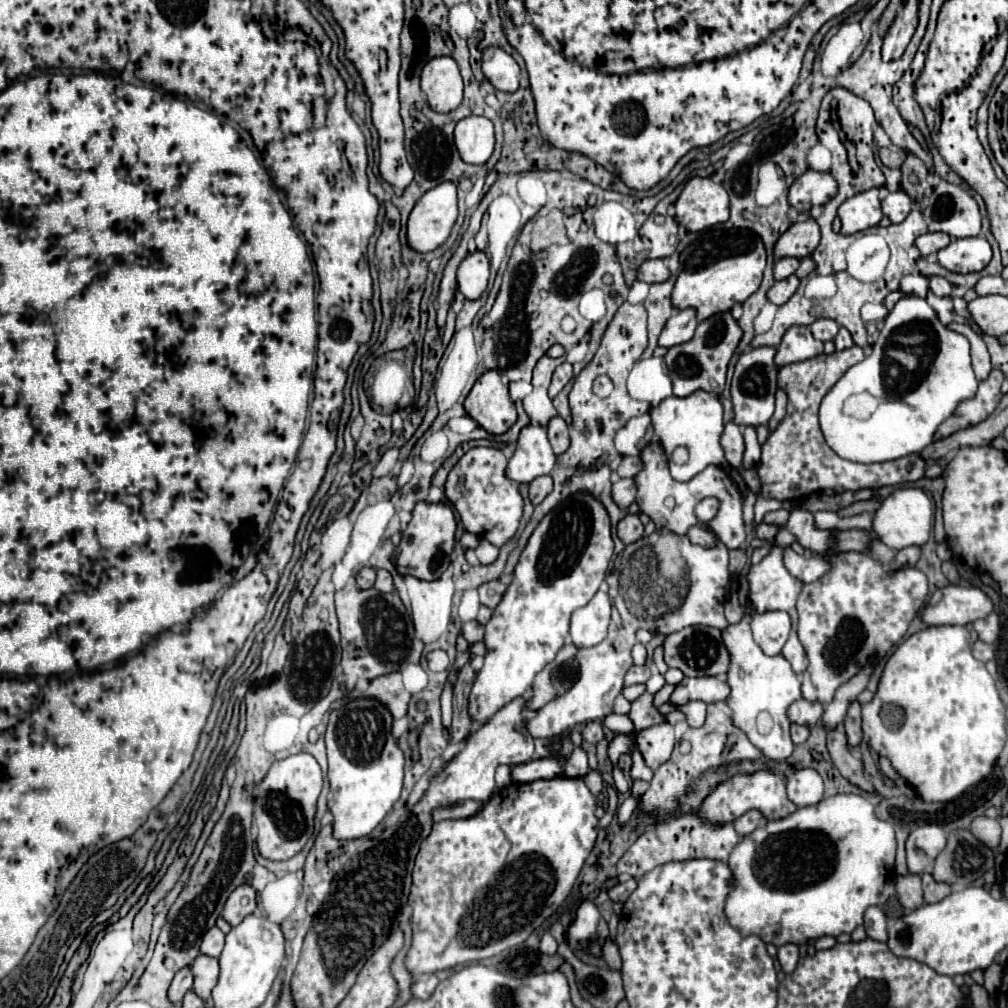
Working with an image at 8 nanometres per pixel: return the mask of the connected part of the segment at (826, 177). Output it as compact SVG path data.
M807 170L789 188L789 204L799 212L809 212L813 206L827 204L837 194L837 182L827 172Z

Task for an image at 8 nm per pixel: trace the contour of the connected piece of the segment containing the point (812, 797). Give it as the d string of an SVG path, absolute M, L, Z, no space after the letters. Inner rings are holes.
M803 768L797 770L789 780L787 780L787 796L791 802L797 806L811 806L817 804L823 798L825 786L823 778L819 776L817 770L813 768Z

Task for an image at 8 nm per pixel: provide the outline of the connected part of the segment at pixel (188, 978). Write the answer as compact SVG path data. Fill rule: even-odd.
M181 968L175 974L175 978L173 978L171 986L169 986L169 994L167 994L169 1002L175 1004L175 1006L181 1006L181 1000L185 996L185 992L191 990L191 986L193 986L193 976L191 976L189 968Z

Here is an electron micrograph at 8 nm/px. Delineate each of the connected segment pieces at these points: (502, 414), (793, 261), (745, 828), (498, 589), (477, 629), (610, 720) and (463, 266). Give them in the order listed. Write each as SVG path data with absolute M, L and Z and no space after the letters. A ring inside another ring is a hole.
M485 372L465 398L467 414L489 434L507 432L515 420L515 404L509 398L509 388L501 382L499 372Z
M781 258L781 260L777 260L777 262L775 262L775 268L773 268L775 280L785 280L785 278L789 278L791 274L795 274L797 266L799 266L799 260L797 260L797 258Z
M747 812L745 816L735 820L735 830L739 836L747 836L761 824L761 820L763 820L763 816L759 812Z
M491 580L491 582L483 584L483 586L479 586L481 604L485 604L489 608L495 608L501 602L505 590L507 590L507 586L503 582L499 582L499 580Z
M477 620L463 624L463 638L465 638L469 644L481 642L481 640L483 640L483 632L485 632L485 628L483 628L483 624L479 624Z
M609 714L605 720L603 720L603 724L611 730L611 732L615 732L615 734L633 734L635 732L635 728L633 728L633 722L629 720L629 716L621 716L621 714Z
M477 250L469 254L457 268L457 286L467 300L477 300L485 292L487 280L489 280L489 260L485 252Z

